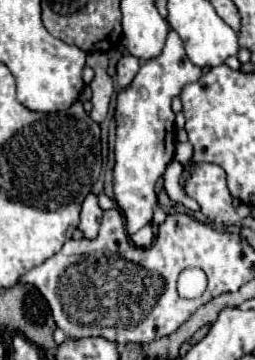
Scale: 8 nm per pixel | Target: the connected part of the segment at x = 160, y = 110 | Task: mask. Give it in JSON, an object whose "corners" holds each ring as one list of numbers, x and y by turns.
{"corners":[[169,31,167,41,165,41,165,51,157,59,143,63,137,77,133,79,133,87,119,91,119,95,117,95,117,107,115,107,117,143,115,143,115,169,113,169,115,183,113,183,113,191,115,191,115,203,121,209,125,223,127,223,127,231,131,235,151,221,153,209,157,205,155,183,163,177,167,165,173,161,173,155,175,155,175,113,171,111,171,99,181,93,181,87,185,83,197,81,201,77,201,73,203,71,187,59,181,37,175,31]]}

